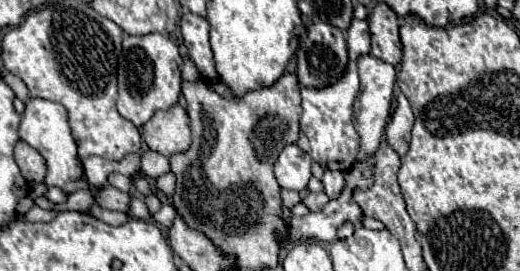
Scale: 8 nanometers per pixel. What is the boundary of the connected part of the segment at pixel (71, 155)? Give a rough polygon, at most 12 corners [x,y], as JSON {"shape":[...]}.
{"shape":[[25,103],[19,137],[47,161],[47,187],[97,197],[61,103]]}

